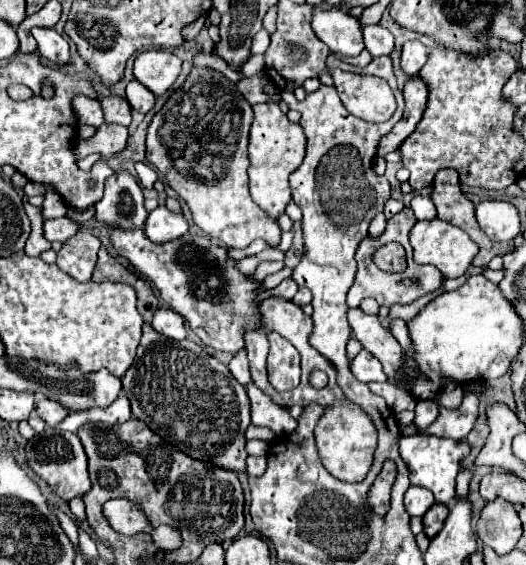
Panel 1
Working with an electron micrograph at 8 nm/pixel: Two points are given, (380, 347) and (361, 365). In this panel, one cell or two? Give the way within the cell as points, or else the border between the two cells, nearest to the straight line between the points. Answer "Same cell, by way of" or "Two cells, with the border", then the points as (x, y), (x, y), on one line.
Two cells, with the border (364, 348), (367, 351), (369, 351), (371, 355), (374, 355), (377, 359), (379, 359), (381, 365), (383, 366), (384, 372), (390, 378)

